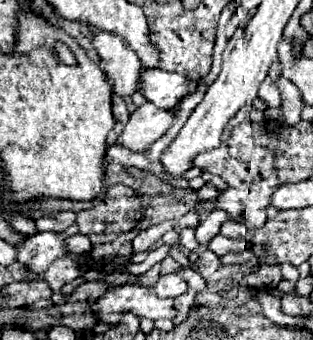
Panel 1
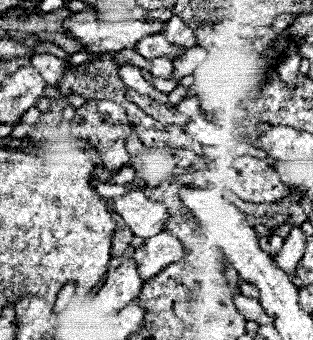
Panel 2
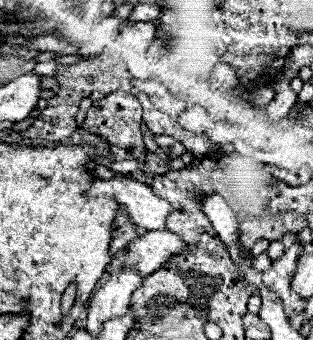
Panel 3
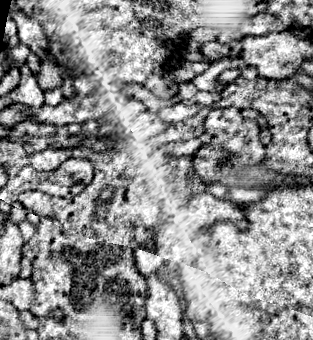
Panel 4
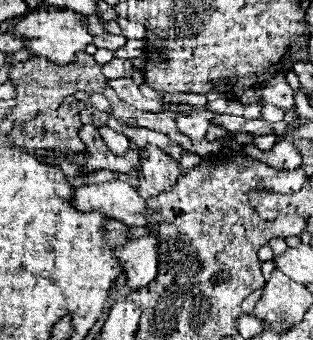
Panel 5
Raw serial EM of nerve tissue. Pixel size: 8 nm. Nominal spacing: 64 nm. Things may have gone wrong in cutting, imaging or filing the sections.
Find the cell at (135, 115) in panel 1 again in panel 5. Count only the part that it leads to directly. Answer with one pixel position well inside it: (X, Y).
(118, 200)

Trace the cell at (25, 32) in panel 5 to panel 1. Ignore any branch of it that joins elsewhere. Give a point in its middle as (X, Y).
(138, 300)

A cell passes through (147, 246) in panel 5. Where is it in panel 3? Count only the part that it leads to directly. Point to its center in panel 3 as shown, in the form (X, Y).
(145, 255)

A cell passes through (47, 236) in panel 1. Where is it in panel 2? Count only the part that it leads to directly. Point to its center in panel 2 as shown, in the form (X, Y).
(17, 95)

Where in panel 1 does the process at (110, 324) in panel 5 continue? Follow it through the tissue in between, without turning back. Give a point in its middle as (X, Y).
(120, 62)

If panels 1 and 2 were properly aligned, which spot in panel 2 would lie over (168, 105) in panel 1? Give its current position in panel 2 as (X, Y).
(172, 231)

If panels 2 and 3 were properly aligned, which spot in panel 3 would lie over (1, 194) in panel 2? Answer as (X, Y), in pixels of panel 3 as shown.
(1, 185)

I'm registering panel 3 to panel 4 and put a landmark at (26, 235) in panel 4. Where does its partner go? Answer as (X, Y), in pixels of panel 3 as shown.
(262, 272)

